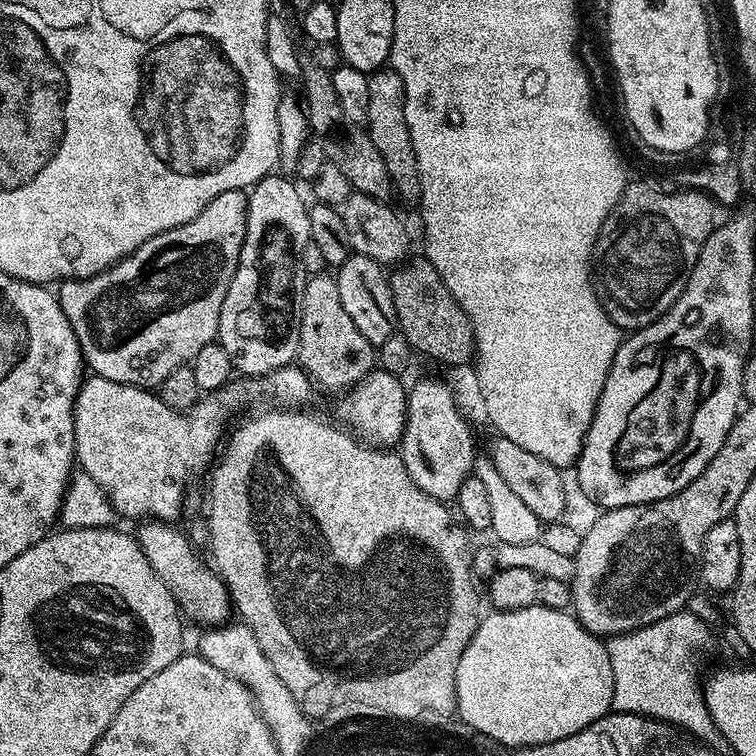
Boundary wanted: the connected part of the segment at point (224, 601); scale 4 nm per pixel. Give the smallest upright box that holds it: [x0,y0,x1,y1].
[134,519,234,629]

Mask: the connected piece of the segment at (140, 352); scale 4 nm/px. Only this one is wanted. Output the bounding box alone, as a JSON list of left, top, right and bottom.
[58,189,248,389]

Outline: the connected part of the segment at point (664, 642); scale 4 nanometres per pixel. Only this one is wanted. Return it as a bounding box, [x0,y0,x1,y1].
[606,611,729,754]

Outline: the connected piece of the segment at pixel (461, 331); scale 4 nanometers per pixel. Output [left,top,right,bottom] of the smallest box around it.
[390,258,476,364]

